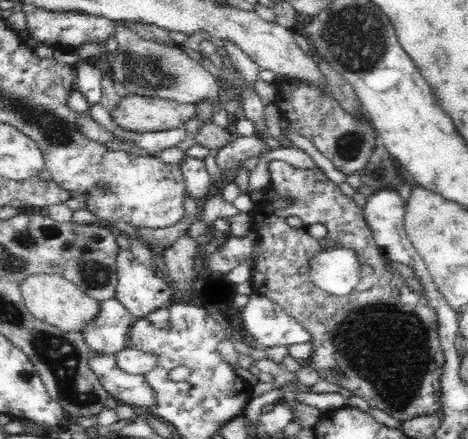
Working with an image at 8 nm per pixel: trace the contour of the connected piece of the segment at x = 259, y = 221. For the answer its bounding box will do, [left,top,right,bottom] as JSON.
[251,160,441,422]

